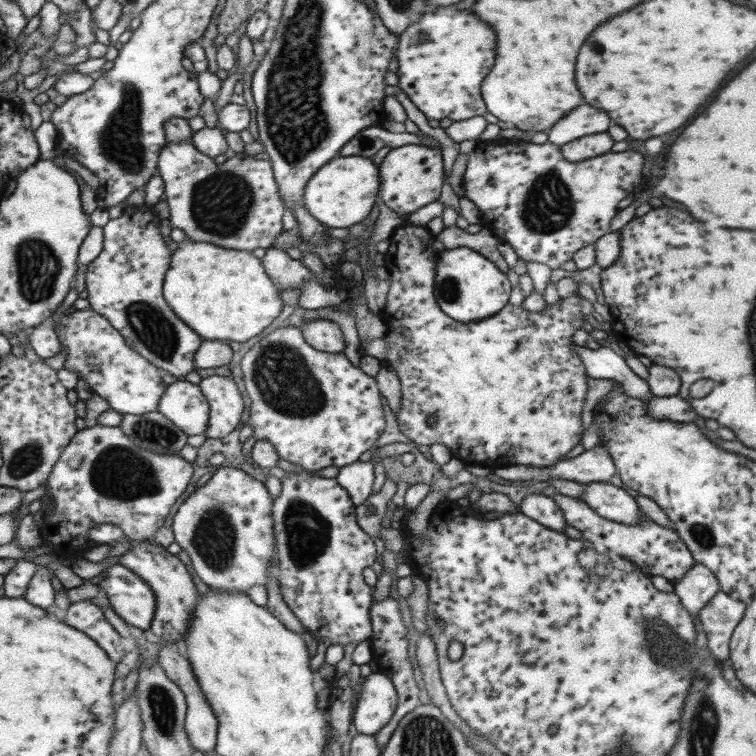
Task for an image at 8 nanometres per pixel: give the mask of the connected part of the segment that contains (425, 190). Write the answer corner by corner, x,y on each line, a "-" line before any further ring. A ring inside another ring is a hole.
406,144
392,148
380,164
382,201
394,212
407,217
422,206
438,201
444,179
443,152
437,147

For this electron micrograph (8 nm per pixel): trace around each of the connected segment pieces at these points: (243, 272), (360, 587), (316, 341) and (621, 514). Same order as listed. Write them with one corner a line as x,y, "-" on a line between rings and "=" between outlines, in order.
188,238
172,252
162,290
176,316
208,341
252,341
284,308
281,291
265,273
261,259
251,251
234,251
=
304,471
300,474
287,474
282,481
282,491
280,495
274,500
273,503
273,519
274,519
274,540
275,547
277,550
277,555
279,557
279,570
280,575
278,575
278,584
280,586
281,594
283,600
288,605
288,608
294,615
298,617
298,620
302,625
314,634
316,638
327,638
330,640
332,645
340,644
342,646
350,643
362,642
364,639
370,638
372,634
371,621
370,621
370,607
373,602
372,588
364,581
364,568
372,566
376,560
379,560
380,554
377,552
375,541
371,539
369,534
366,534
358,522
356,522
355,504
352,502
348,491
346,491
335,478
323,478
318,476
318,474
313,474
315,472
=
318,318
310,320
301,329
307,344
326,353
345,353
349,346
345,344
345,335
340,326
332,320
=
608,482
584,484
582,501
600,516
622,524
640,524
642,510
626,490

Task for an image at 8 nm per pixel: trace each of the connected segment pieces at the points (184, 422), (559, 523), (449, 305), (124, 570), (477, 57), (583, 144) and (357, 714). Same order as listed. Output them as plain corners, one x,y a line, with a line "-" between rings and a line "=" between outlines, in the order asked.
183,380
170,384
160,399
158,412
188,436
208,430
210,406
196,384
=
538,493
527,495
518,506
518,510
542,526
564,533
567,522
564,520
562,509
553,498
=
454,248
436,254
434,296
440,308
458,322
478,322
494,316
508,304
510,280
491,260
472,248
=
120,563
107,566
100,574
103,575
103,580
98,584
99,589
108,595
111,608
116,615
119,615
126,624
141,628
143,631
148,630
156,612
156,595
152,587
140,575
=
454,5
440,6
422,14
416,22
409,24
408,28
400,33
396,57
398,86
428,119
440,121
442,118
450,118
459,121
487,113
481,95
481,84
492,70
496,58
496,32
492,32
492,28
484,24
484,20
478,18
471,8
460,10
=
602,132
602,134
590,134
590,136
581,136
578,140
572,140
564,144
560,151
564,154
564,159
580,162
609,153
613,144
612,136
608,132
=
382,672
372,673
365,678
358,692
352,724
359,734
377,736
394,716
396,706
398,693
390,677

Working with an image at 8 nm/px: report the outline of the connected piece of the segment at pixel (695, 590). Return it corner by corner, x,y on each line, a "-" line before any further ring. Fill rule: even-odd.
698,563
678,579
673,587
682,605
693,616
697,616
702,608
712,600
712,597
720,591
720,584
714,572

